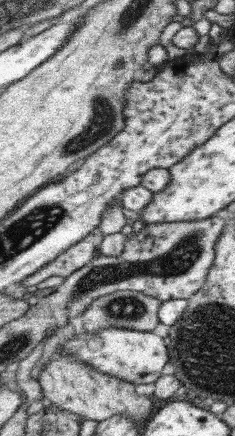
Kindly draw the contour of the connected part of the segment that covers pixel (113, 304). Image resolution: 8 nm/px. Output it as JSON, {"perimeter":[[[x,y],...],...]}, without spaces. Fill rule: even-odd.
{"perimeter":[[[117,291],[94,300],[81,315],[83,327],[104,331],[106,327],[150,332],[161,322],[159,309],[163,301],[140,291]]]}

